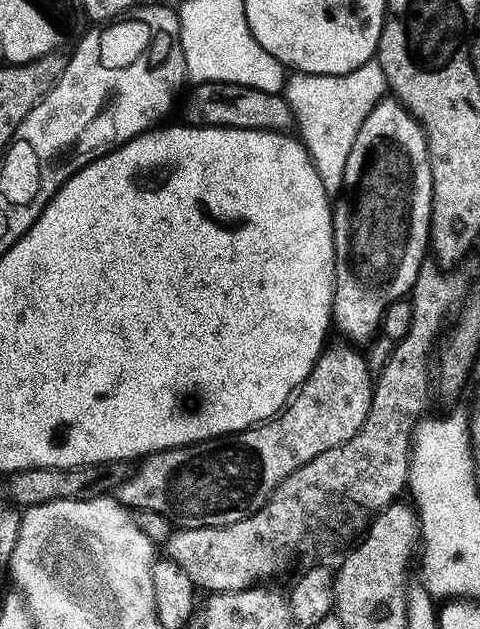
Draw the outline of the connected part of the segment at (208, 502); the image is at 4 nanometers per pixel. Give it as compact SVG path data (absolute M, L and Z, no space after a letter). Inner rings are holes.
M347 342L340 345L337 348L328 347L320 353L307 380L287 401L279 415L264 420L254 428L246 428L244 432L232 432L230 436L151 453L138 465L140 468L136 472L134 469L127 480L119 484L118 501L130 510L156 511L157 514L164 515L171 521L172 525L180 528L229 526L261 510L261 506L265 506L265 502L275 493L281 481L289 478L289 474L293 474L301 466L305 466L305 462L313 462L317 454L325 454L325 450L333 450L333 446L341 446L349 442L349 438L353 438L353 434L361 430L369 414L373 391L373 368L371 372L366 358L359 353L362 351L358 347Z

